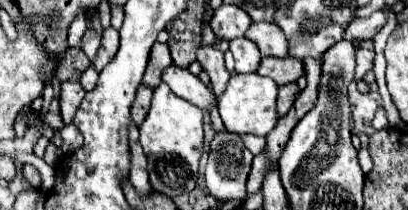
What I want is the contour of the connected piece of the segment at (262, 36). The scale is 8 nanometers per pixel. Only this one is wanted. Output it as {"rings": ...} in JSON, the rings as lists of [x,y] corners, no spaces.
{"rings":[[[253,23],[247,29],[245,37],[251,39],[253,43],[257,43],[257,47],[263,55],[287,57],[287,53],[289,53],[289,41],[287,41],[285,33],[281,31],[281,27],[277,27],[275,23]]]}

